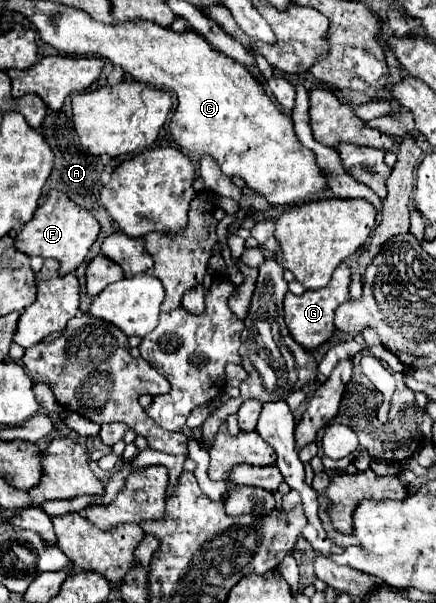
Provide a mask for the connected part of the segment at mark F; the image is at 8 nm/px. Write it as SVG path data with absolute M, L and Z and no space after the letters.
M50 191L46 199L42 201L42 205L36 209L34 217L16 235L16 247L22 249L26 255L40 255L44 259L48 257L56 259L60 263L58 273L68 275L84 263L98 233L100 233L100 225L88 209L82 209L80 205L76 205L62 191Z

